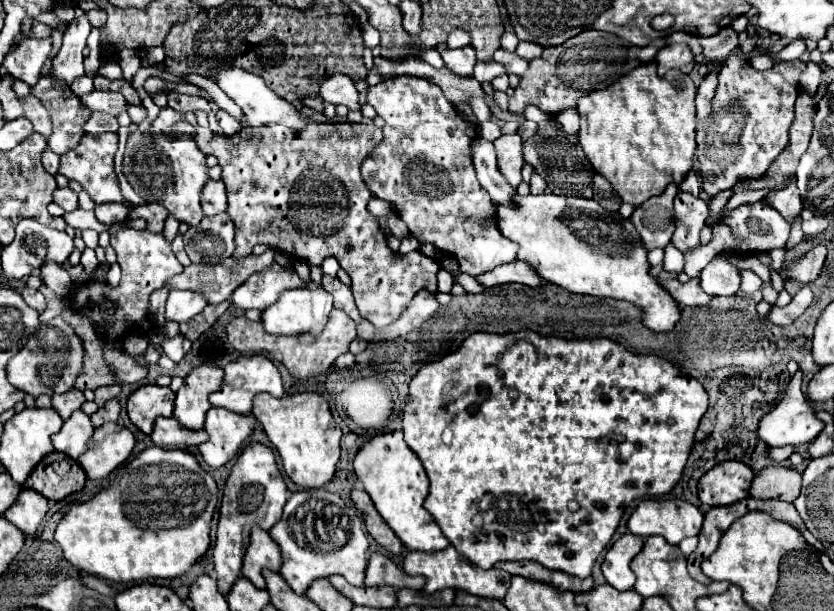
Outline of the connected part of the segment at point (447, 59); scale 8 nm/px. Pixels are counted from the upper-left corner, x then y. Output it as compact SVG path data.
M465 46L465 48L457 48L457 50L443 50L441 58L445 62L445 66L459 74L459 76L471 76L473 66L475 66L475 50Z

